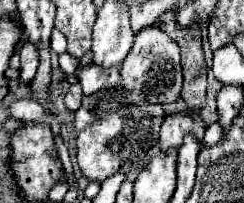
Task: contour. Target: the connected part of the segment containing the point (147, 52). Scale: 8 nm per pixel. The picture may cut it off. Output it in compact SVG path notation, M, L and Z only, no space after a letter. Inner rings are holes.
M150 25L136 33L136 41L126 55L122 69L122 83L126 91L140 91L146 95L148 103L164 105L176 103L182 89L182 67L180 67L180 47L174 39L170 39L158 25Z

